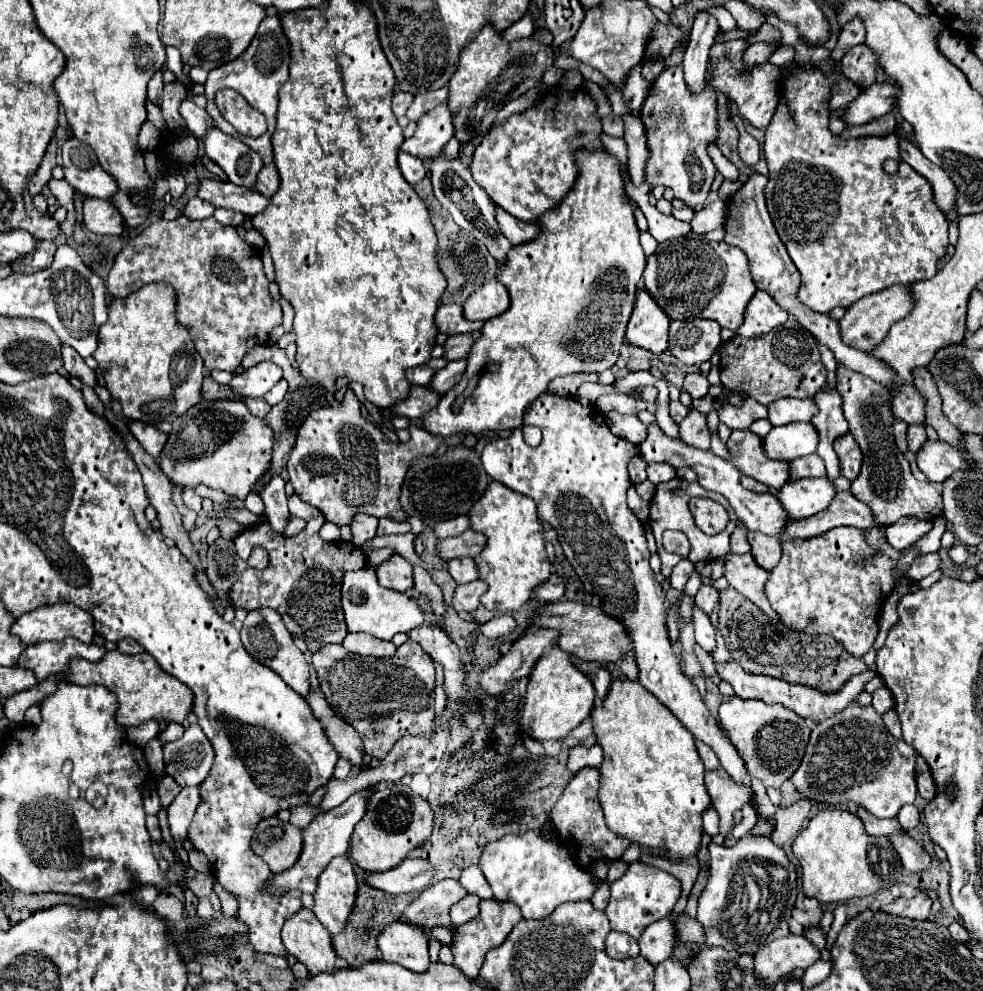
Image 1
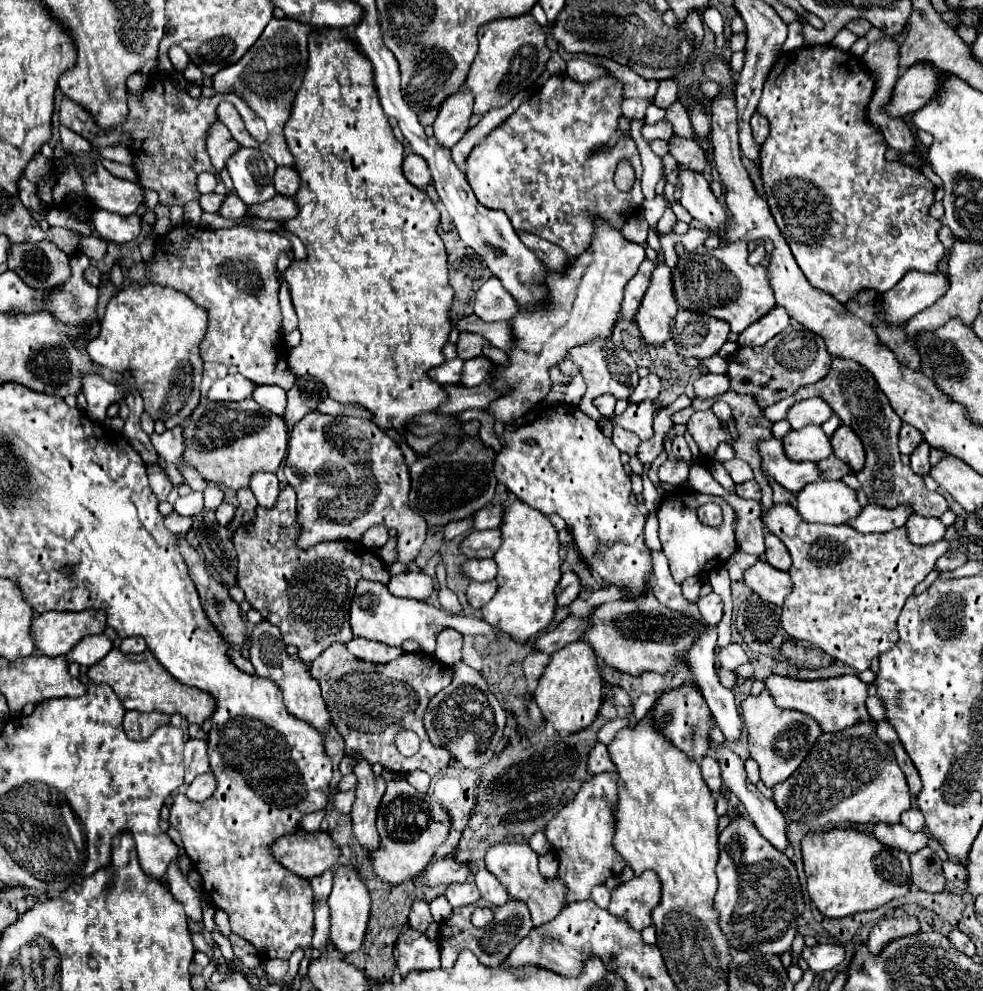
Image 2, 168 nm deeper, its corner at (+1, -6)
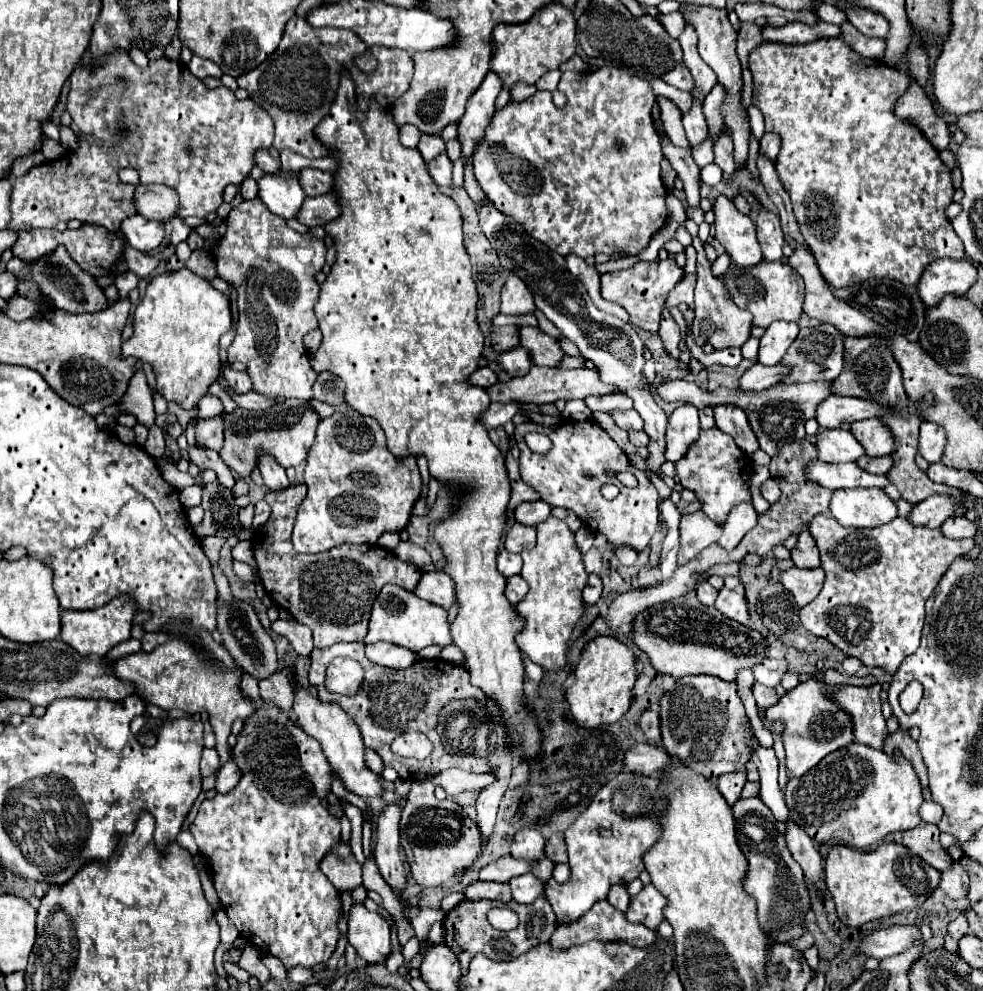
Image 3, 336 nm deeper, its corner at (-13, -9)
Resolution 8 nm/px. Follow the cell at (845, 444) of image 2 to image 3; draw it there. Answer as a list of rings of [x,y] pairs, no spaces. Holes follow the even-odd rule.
[[[878,418],[854,422],[852,434],[866,448],[868,456],[886,456],[894,452],[894,438],[890,436],[890,428],[886,428],[886,424],[882,424]]]

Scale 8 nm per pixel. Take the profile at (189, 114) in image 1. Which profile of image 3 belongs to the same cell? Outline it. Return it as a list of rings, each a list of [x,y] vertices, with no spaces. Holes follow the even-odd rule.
[[[268,148],[268,150],[258,150],[256,152],[256,166],[262,168],[264,172],[272,174],[272,172],[280,172],[280,154],[276,148]]]

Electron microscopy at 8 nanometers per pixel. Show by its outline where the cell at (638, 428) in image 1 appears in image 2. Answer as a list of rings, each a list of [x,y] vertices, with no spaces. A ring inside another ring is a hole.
[[[614,427],[614,431],[612,431],[612,443],[614,443],[622,453],[628,453],[630,457],[634,457],[636,451],[638,451],[640,439],[638,439],[632,431],[626,431],[626,429],[622,429],[622,427]]]

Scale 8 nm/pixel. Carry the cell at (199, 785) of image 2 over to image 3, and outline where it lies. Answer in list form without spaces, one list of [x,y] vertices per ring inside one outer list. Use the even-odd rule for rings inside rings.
[[[228,760],[228,762],[220,768],[220,772],[218,772],[216,792],[220,792],[220,794],[230,792],[230,790],[238,784],[240,776],[242,776],[242,772],[240,772],[240,768],[238,768],[238,766],[234,766],[234,760]]]

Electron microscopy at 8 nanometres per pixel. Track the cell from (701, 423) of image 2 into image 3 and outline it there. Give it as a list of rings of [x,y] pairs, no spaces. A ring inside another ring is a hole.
[[[720,404],[714,408],[714,418],[716,418],[716,426],[730,434],[736,444],[746,452],[746,454],[752,454],[760,448],[748,420],[746,420],[746,414],[742,412],[742,408],[738,406],[728,406],[728,404]]]

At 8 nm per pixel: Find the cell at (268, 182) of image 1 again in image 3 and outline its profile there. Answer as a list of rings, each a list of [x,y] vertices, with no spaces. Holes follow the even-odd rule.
[[[304,168],[300,170],[300,186],[304,188],[306,196],[322,196],[322,194],[332,192],[334,176],[324,170]]]

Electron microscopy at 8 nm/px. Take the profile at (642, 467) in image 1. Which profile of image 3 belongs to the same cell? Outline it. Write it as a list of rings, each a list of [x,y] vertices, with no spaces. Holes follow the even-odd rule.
[[[684,404],[672,412],[668,418],[666,430],[666,460],[676,462],[686,454],[686,448],[698,440],[700,420],[698,410],[690,404]]]

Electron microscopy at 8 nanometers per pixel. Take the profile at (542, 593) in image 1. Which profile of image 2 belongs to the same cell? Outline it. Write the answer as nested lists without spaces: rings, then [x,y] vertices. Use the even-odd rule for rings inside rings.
[[[566,571],[556,587],[556,601],[558,605],[570,605],[580,593],[580,581],[572,571]]]

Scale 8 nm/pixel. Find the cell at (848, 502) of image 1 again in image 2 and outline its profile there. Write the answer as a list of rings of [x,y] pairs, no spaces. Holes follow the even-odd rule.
[[[866,505],[860,511],[860,517],[854,517],[852,521],[848,521],[848,527],[856,529],[858,533],[884,533],[884,531],[902,527],[910,513],[912,509],[908,509],[906,505],[896,507],[896,509],[882,509],[878,505]]]

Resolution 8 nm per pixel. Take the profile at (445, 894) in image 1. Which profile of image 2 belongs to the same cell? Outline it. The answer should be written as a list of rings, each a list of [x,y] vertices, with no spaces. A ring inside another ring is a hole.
[[[472,881],[466,883],[452,883],[446,887],[444,897],[450,901],[452,907],[464,907],[464,905],[472,905],[480,899],[480,893],[476,889],[476,885],[472,885]]]

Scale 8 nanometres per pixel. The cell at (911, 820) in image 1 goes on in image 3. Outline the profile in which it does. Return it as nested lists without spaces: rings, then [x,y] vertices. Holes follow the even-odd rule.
[[[934,800],[924,802],[924,804],[920,806],[920,818],[922,818],[924,822],[938,824],[938,822],[940,822],[940,818],[942,818],[942,806],[940,806],[940,804],[936,804]]]

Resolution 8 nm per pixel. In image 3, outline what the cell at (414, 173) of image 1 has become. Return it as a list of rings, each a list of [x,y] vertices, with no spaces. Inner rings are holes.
[[[444,152],[428,162],[428,172],[440,188],[448,188],[452,184],[452,162]]]

